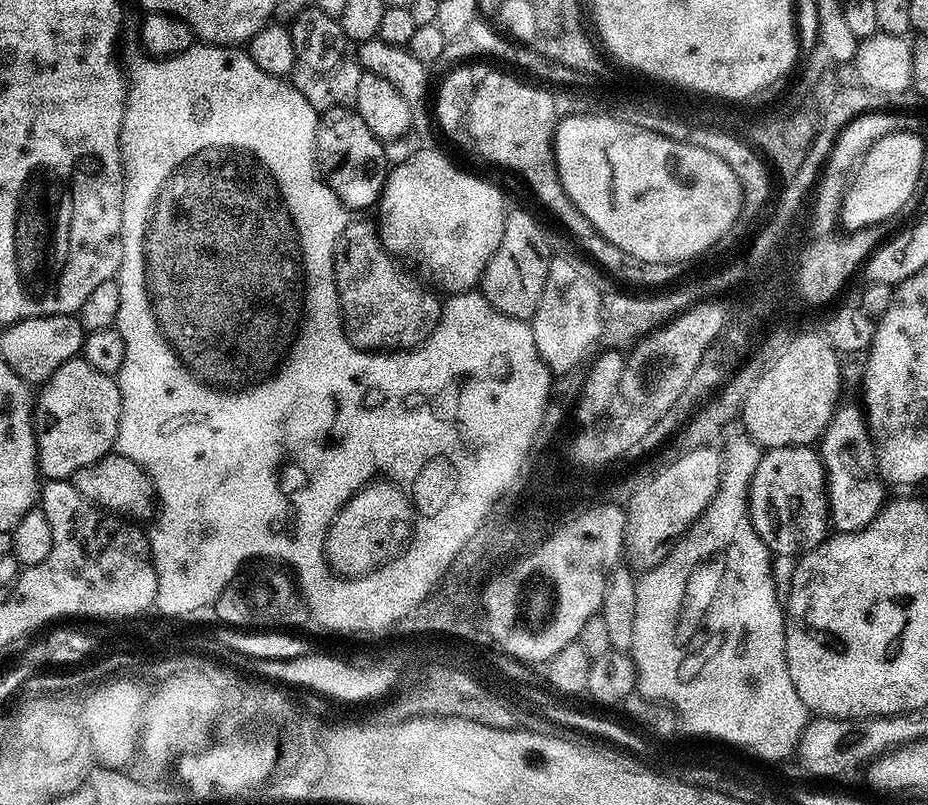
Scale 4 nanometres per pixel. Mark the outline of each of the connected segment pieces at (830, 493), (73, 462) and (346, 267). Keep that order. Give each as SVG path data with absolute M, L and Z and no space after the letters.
M846 404L837 407L836 415L828 423L828 429L824 431L824 435L818 441L821 460L819 463L826 473L826 508L830 513L831 527L837 528L840 534L859 534L871 528L877 520L881 519L889 496L887 490L884 489L885 477L878 467L878 448L874 443L869 421L861 409L859 412L854 405Z
M83 358L61 366L39 389L34 404L36 454L41 477L48 482L71 481L79 472L95 469L101 460L113 455L120 439L121 418L122 394L113 377L94 370Z
M360 224L354 232L355 228L336 261L336 285L340 287L342 319L348 335L356 347L370 352L416 350L445 323L441 297L423 279L415 280L406 269L399 268L375 231L368 232L367 226Z

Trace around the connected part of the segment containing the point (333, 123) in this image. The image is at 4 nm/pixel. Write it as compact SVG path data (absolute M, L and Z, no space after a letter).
M335 108L321 113L318 136L315 138L316 159L321 171L326 175L328 185L338 195L349 213L356 214L381 203L387 188L390 165L387 160L387 145L373 134L366 122L353 109Z

